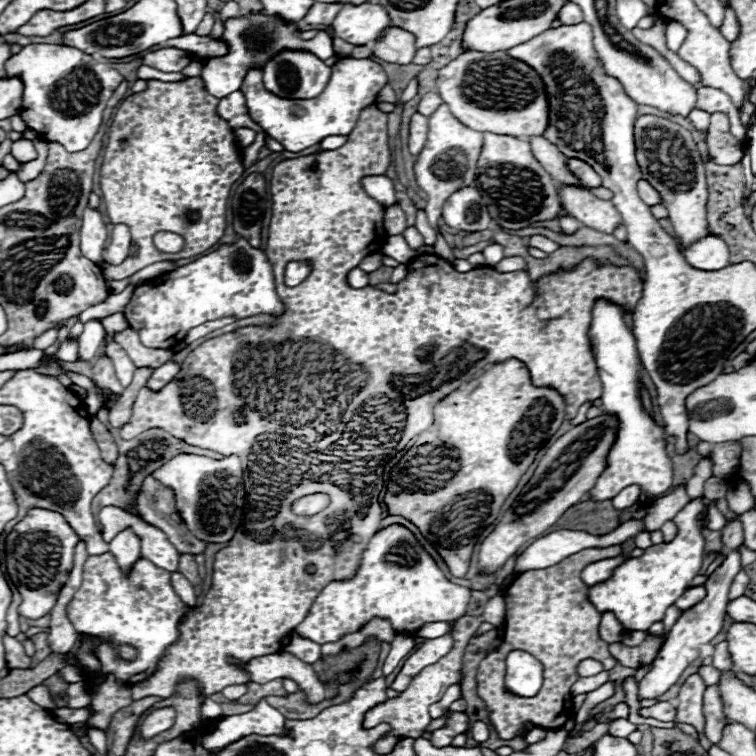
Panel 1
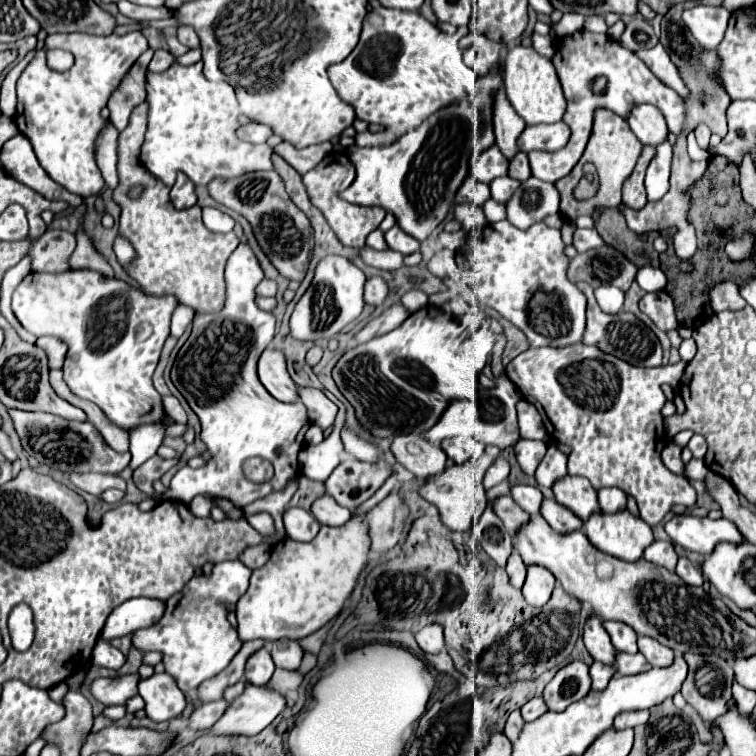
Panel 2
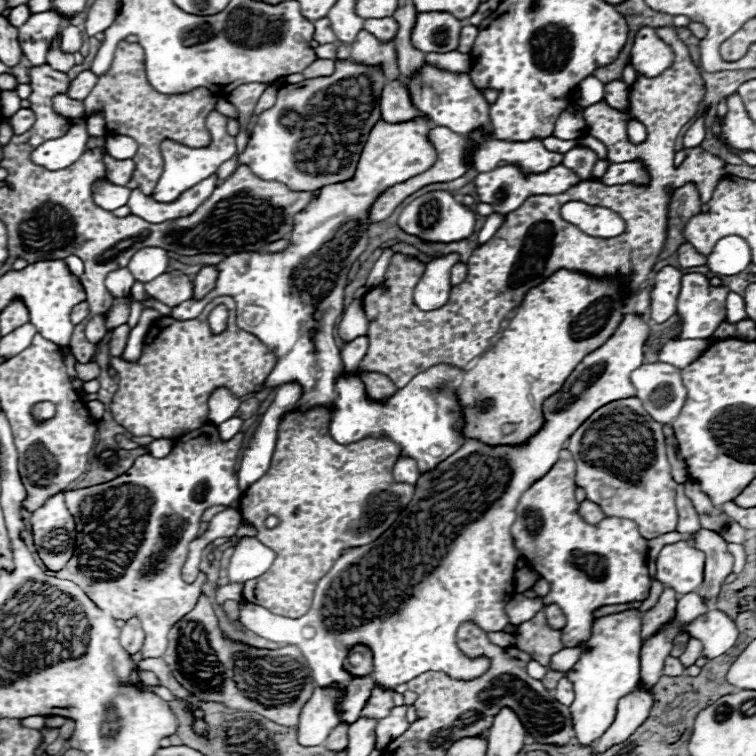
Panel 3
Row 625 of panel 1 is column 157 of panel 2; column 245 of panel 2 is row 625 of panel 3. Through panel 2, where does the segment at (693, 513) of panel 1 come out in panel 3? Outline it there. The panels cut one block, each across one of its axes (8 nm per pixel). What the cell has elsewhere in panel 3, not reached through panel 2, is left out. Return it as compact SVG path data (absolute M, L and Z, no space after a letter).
M568 450L560 452L558 462L544 474L524 496L518 500L516 522L512 524L512 536L520 554L526 556L532 570L536 570L544 580L552 584L552 592L544 596L546 604L556 602L564 616L566 626L562 628L562 644L564 648L578 648L584 640L592 636L592 624L596 620L594 612L602 606L612 604L628 604L642 602L650 594L650 574L648 574L648 540L644 540L638 532L636 522L626 518L606 518L598 524L586 524L578 514L578 502L574 498L574 474L576 464Z

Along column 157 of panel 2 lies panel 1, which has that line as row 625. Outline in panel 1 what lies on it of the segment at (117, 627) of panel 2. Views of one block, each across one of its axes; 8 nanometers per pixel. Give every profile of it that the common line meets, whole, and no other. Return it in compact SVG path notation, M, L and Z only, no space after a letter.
M612 612L602 614L602 620L600 620L600 636L608 644L620 642L624 638L624 628L620 628L620 622L616 620L616 616L612 616Z

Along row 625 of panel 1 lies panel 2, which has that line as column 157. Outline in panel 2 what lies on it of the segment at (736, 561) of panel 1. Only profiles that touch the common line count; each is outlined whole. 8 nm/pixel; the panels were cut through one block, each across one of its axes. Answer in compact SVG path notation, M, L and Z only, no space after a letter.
M154 674L154 676L150 676L148 680L140 680L140 684L138 684L138 692L140 692L140 696L144 698L144 702L146 702L146 714L148 714L148 718L150 720L154 720L154 722L166 722L166 720L172 720L172 718L176 718L176 716L180 716L182 712L184 712L184 708L186 708L186 698L184 698L184 694L180 692L180 688L176 686L176 682L174 682L174 678L170 676L170 674Z

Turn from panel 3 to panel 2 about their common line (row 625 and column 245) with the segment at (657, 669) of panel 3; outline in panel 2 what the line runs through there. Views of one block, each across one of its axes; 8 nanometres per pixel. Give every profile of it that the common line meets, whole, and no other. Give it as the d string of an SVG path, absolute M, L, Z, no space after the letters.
M262 648L260 652L254 652L252 658L248 660L244 678L246 678L250 684L254 684L254 686L264 686L264 684L268 684L268 680L272 678L274 670L276 670L276 668L274 668L274 662L272 662L270 652L268 652L266 648Z

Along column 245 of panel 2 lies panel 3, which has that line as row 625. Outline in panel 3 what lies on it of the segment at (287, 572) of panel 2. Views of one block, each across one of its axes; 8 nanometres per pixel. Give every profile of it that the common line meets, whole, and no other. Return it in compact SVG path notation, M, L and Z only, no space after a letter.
M626 610L612 616L602 616L594 622L592 638L582 646L590 646L590 652L584 652L574 664L566 678L574 684L574 702L570 706L572 722L576 730L576 740L580 746L592 746L614 722L618 702L634 692L640 674L640 614L638 610Z

